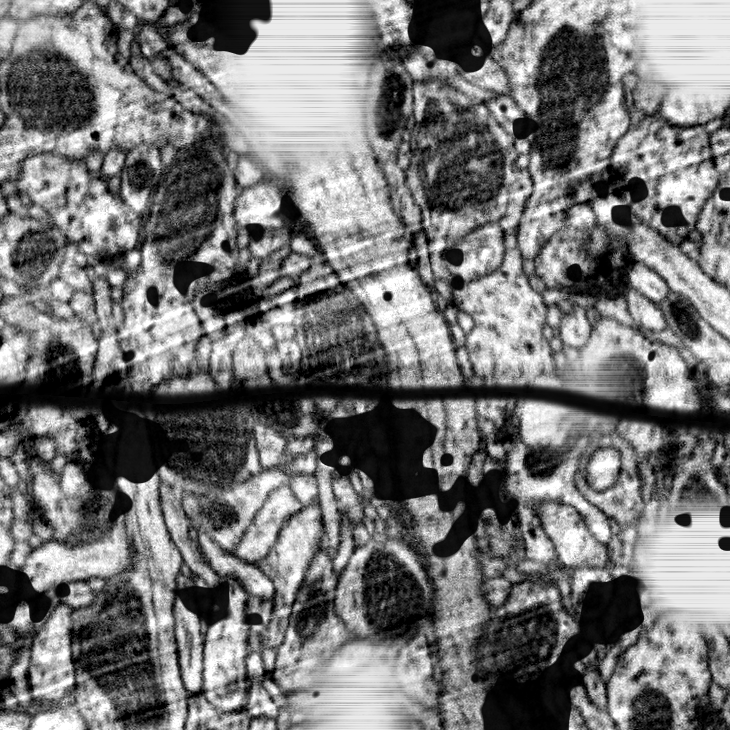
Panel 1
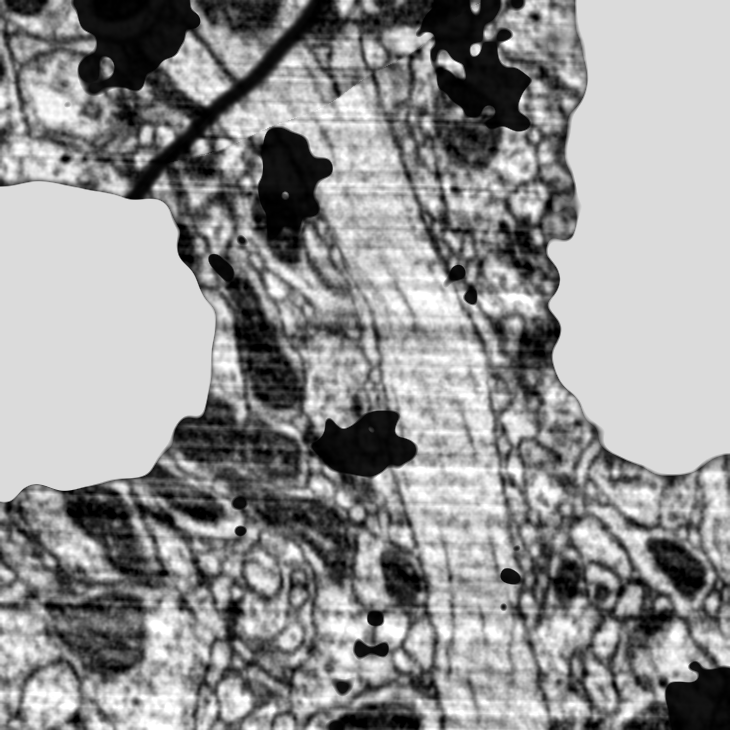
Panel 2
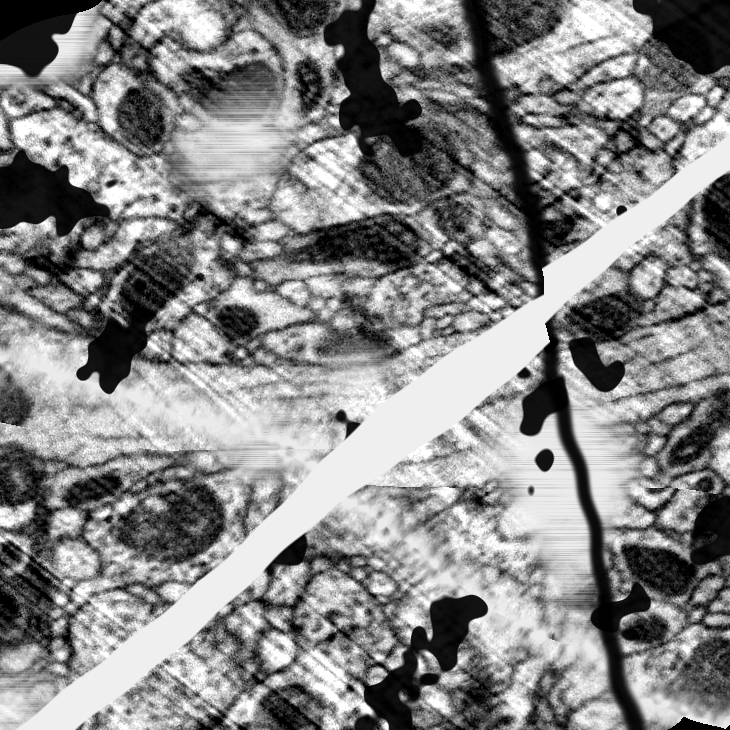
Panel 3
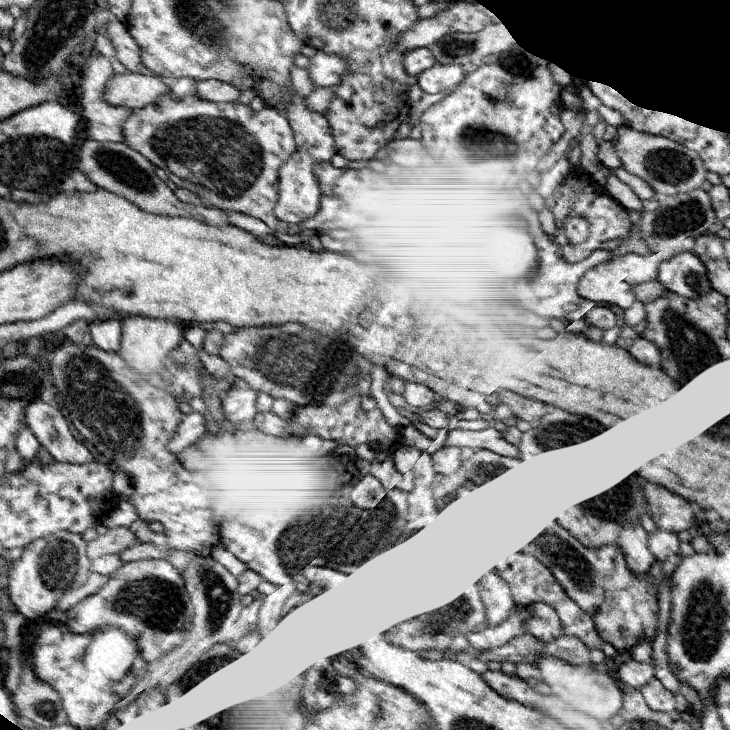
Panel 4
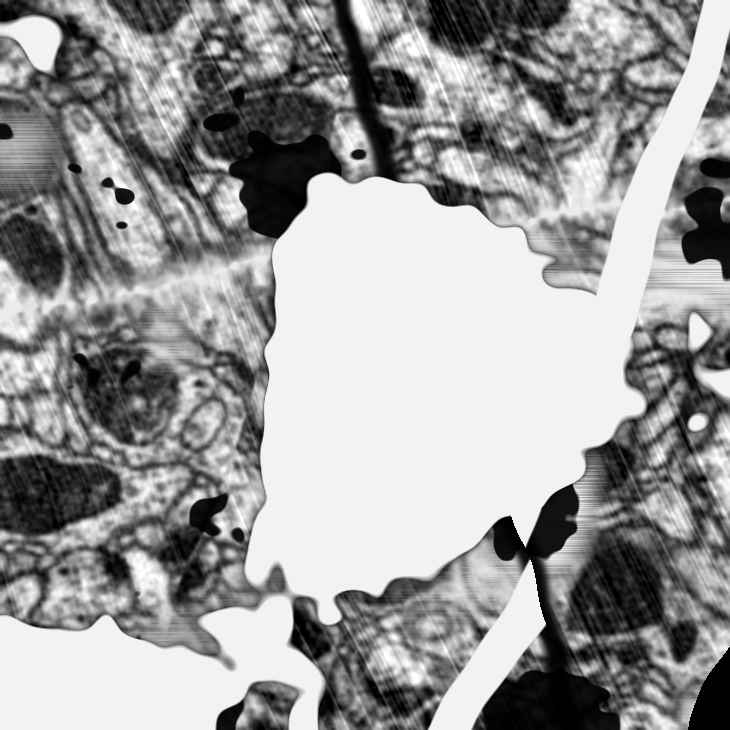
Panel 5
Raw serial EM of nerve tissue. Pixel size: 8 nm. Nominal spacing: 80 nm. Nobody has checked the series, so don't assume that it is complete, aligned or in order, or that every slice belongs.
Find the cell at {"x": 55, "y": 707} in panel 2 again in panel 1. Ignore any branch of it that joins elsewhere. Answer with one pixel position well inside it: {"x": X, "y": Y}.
{"x": 52, "y": 674}

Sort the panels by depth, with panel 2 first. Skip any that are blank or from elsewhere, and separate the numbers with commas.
2, 3, 4, 1, 5

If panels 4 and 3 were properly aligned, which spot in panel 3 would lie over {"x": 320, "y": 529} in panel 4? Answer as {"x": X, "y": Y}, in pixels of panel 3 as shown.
{"x": 403, "y": 180}

